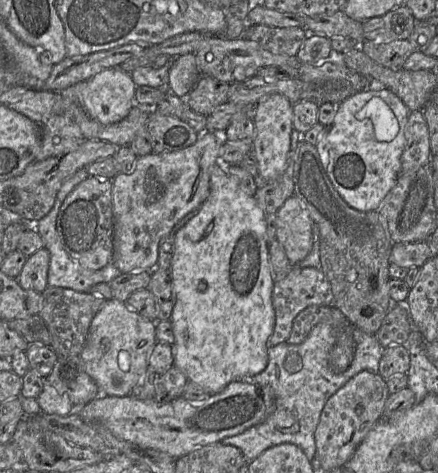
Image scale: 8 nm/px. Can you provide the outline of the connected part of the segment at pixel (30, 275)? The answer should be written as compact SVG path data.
M46 248L39 249L27 258L27 261L17 277L19 285L25 290L44 292L48 287L48 270L50 253Z

